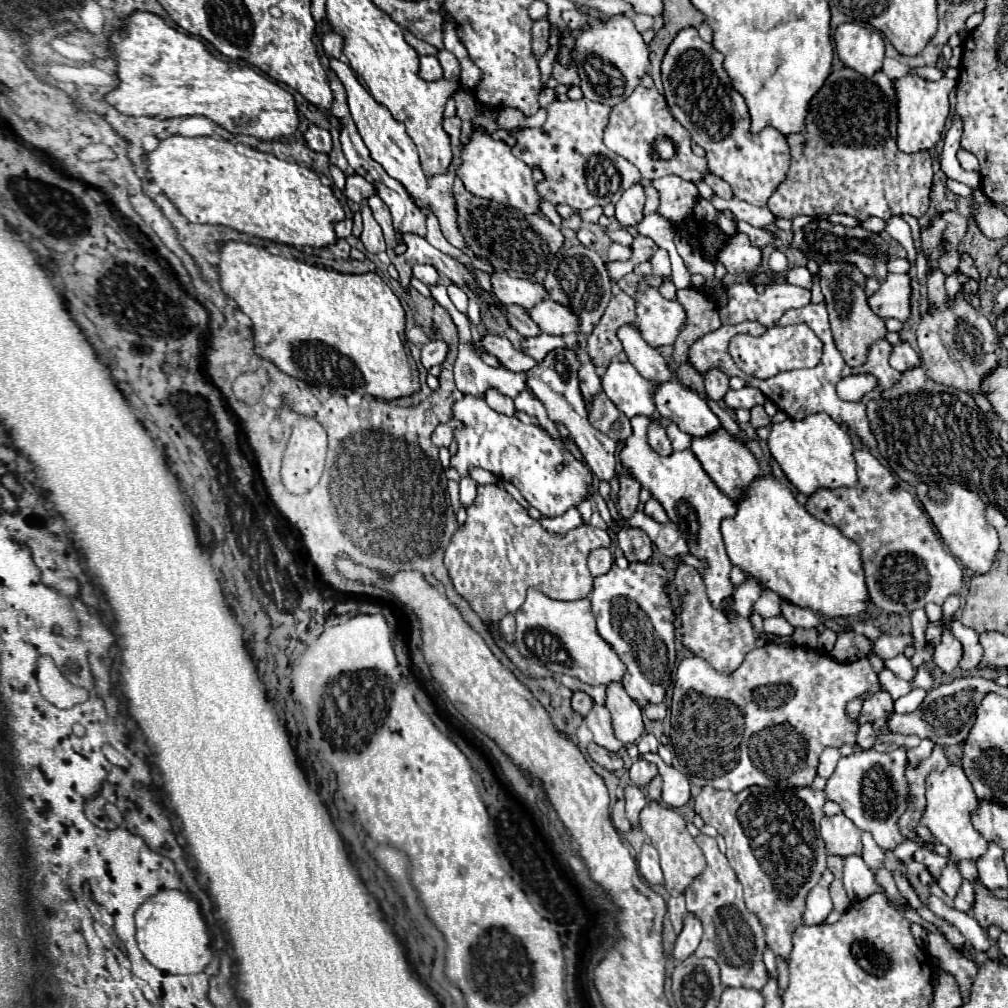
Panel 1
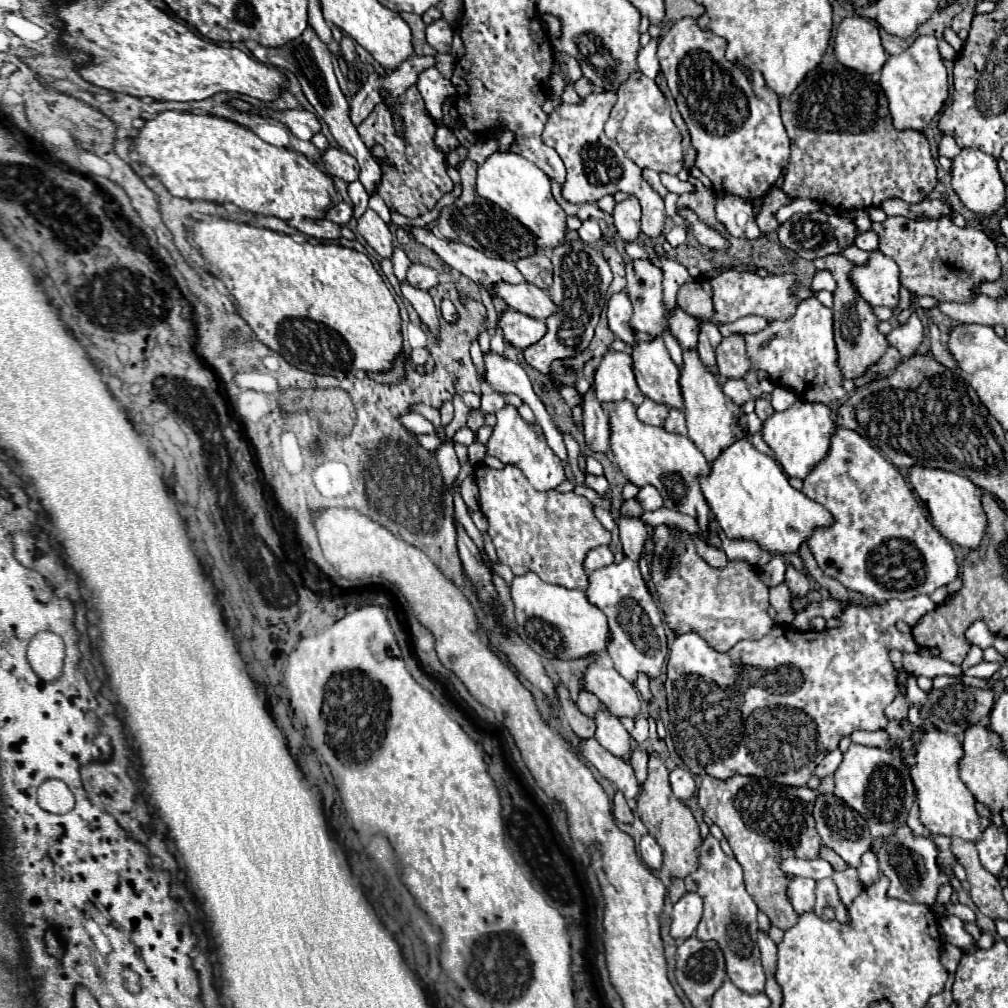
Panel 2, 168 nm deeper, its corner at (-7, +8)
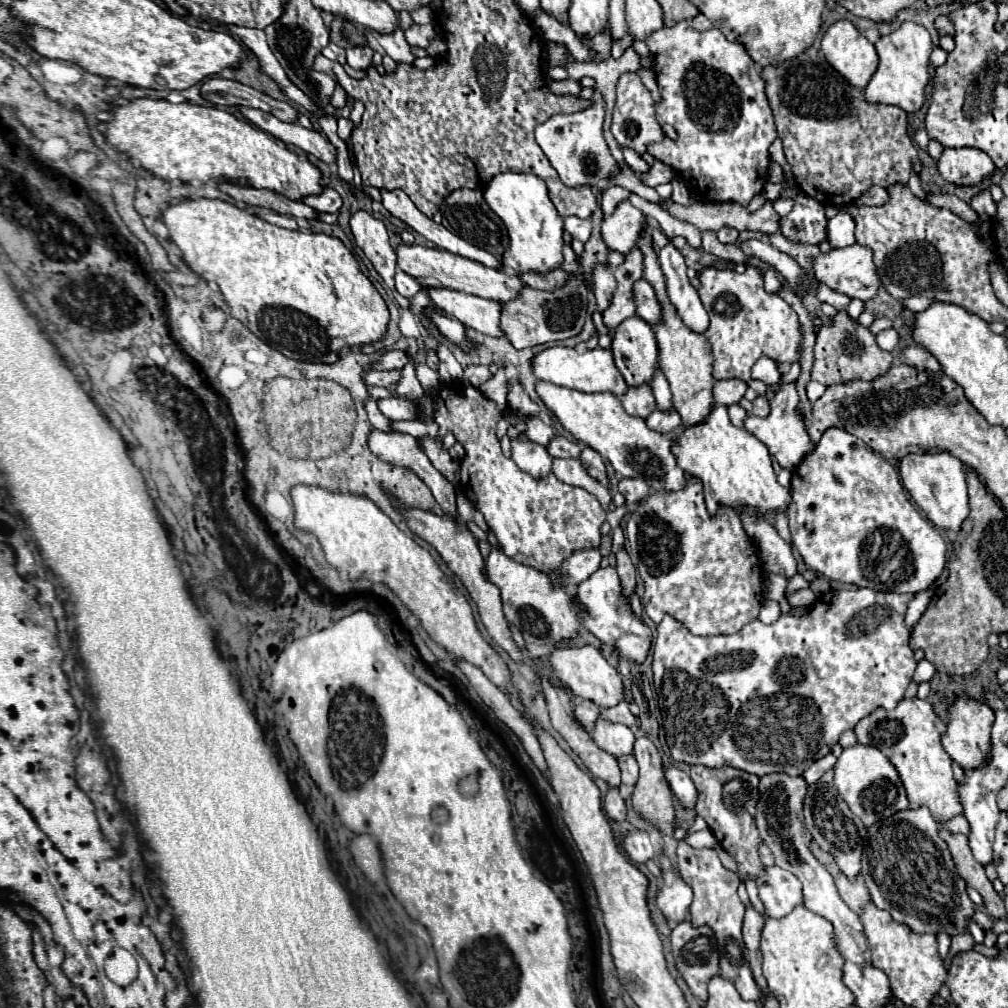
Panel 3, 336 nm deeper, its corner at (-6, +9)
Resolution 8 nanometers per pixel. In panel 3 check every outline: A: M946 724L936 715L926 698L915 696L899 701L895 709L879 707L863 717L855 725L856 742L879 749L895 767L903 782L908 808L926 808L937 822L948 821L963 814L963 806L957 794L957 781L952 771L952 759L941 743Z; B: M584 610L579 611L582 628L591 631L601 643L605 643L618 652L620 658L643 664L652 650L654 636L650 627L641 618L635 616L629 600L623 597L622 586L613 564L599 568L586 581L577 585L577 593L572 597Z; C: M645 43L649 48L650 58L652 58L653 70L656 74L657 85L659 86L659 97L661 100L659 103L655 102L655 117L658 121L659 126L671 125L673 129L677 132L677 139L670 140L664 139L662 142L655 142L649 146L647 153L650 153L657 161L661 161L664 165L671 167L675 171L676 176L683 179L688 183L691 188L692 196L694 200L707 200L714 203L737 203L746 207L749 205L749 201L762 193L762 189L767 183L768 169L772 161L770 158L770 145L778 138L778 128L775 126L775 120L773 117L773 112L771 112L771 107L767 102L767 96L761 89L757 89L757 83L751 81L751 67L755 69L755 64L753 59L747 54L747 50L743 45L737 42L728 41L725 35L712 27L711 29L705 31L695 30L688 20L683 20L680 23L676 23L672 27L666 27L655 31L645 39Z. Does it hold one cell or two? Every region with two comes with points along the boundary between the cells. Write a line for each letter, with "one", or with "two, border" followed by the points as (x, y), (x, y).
A: one
B: one
C: one

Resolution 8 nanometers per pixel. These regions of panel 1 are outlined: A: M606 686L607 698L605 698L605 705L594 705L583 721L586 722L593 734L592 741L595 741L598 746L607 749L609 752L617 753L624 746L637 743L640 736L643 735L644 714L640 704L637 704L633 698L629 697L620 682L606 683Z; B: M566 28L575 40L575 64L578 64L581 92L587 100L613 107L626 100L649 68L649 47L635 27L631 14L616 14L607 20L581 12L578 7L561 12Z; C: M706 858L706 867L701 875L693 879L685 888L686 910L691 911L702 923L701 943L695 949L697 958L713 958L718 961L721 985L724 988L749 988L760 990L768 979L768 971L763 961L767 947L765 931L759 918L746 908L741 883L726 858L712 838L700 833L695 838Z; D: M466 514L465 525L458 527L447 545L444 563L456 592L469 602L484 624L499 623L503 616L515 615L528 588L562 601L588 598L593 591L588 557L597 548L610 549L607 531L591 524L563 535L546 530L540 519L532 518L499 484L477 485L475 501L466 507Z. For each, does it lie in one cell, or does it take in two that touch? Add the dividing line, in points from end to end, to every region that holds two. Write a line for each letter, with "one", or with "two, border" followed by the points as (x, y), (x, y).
A: two, border (605, 705), (611, 719), (613, 733), (625, 745)
B: one
C: one
D: one

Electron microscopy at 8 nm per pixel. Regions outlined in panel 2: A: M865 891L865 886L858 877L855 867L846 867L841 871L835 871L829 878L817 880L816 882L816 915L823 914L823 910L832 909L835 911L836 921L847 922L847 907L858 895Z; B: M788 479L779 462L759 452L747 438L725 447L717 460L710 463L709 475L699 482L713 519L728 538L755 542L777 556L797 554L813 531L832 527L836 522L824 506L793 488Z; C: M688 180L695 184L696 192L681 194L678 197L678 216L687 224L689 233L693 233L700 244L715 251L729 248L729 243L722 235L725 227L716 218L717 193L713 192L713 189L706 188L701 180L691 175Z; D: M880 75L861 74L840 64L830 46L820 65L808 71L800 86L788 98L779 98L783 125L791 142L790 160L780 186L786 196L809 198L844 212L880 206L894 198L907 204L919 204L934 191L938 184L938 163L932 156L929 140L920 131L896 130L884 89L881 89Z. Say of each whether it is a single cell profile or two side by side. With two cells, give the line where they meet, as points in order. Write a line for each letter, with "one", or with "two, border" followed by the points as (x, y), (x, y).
A: two, border (831, 876), (836, 887), (837, 896), (846, 907)
B: one
C: two, border (678, 211), (686, 208), (690, 209), (699, 219), (721, 232)
D: one

